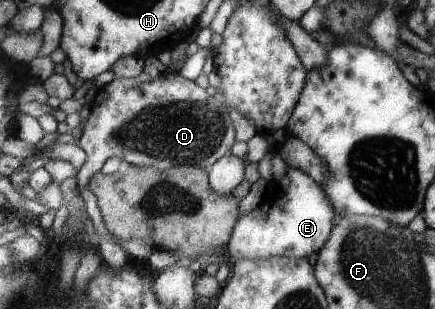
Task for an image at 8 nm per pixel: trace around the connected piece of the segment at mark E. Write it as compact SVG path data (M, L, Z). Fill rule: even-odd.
M287 164L286 174L280 180L268 182L267 192L260 206L240 216L225 248L226 254L236 260L274 256L308 259L310 254L320 252L328 242L336 221L336 212L322 186L301 169Z

